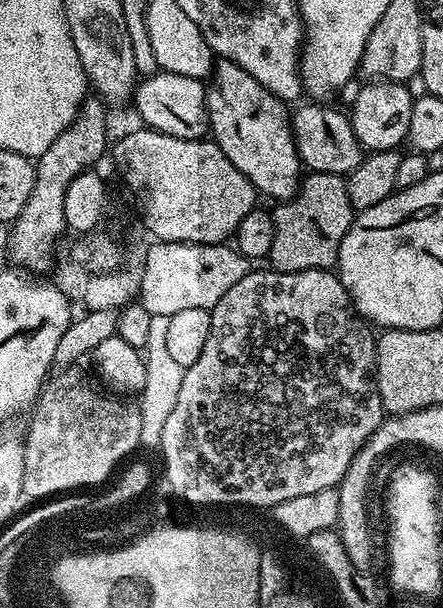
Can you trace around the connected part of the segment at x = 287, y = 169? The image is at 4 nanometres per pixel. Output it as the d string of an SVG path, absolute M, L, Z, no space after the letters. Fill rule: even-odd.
M223 59L215 63L206 84L206 113L210 115L212 139L224 150L232 166L252 182L255 193L262 195L263 192L274 202L290 199L300 183L300 161L286 108L283 101L264 90L264 86L260 86L252 74L240 70L240 66Z

